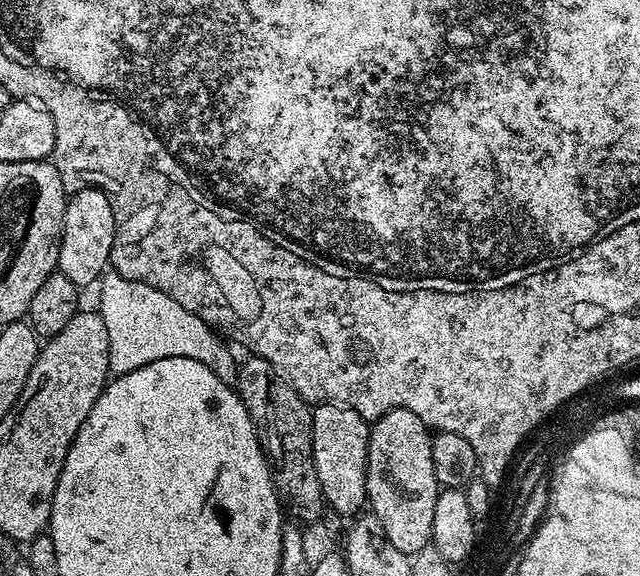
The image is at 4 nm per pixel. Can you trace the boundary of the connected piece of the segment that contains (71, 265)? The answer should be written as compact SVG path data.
M87 186L78 191L78 194L70 193L65 204L57 270L77 287L85 288L93 281L94 285L110 265L109 257L115 241L115 212L113 202L104 190Z

